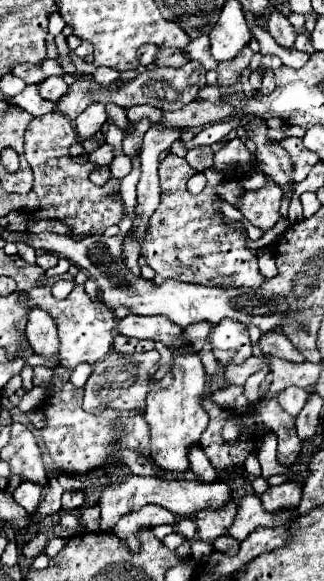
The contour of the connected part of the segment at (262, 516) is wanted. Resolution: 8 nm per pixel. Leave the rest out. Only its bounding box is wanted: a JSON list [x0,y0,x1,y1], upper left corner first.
[227,494,293,540]

